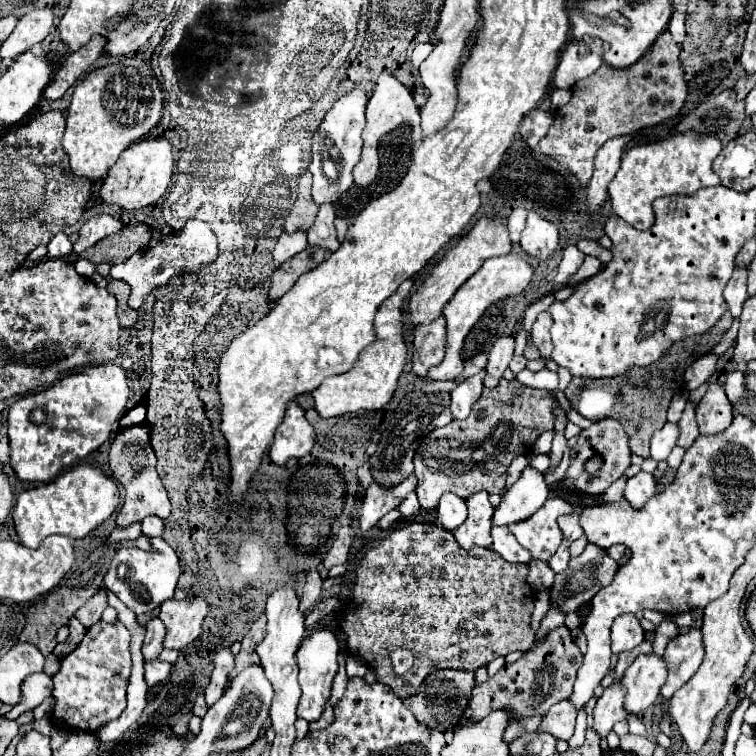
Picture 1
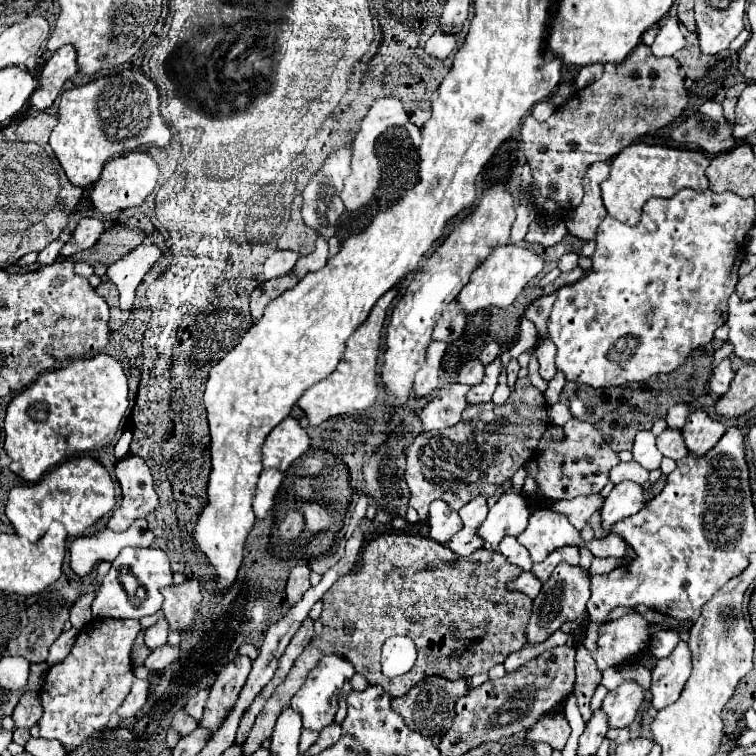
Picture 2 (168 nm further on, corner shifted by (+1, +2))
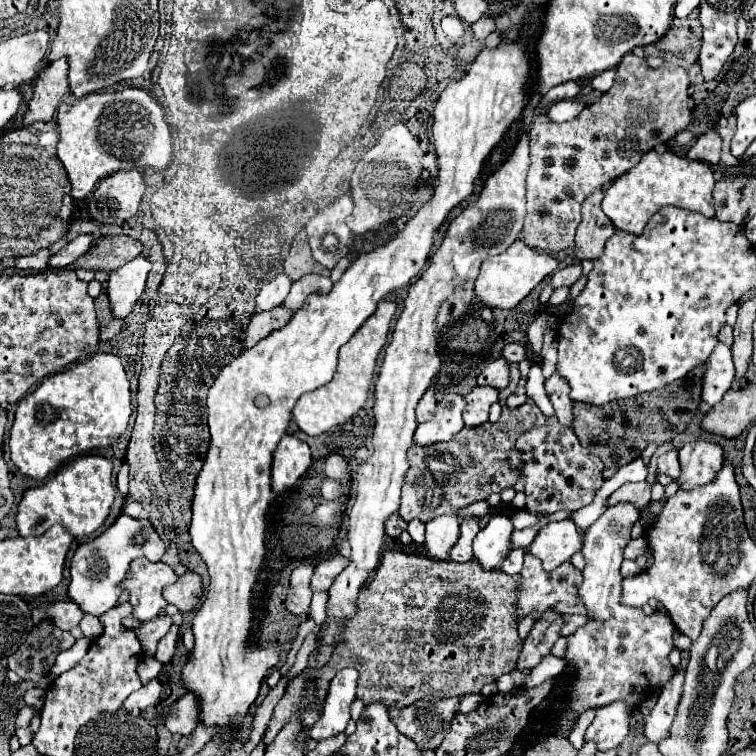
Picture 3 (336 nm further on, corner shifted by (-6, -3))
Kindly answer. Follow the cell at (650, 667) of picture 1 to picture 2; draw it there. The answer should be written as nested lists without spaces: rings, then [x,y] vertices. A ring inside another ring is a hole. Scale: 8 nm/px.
[[[624,681],[618,689],[610,691],[602,703],[610,727],[628,727],[642,707],[644,695],[646,691],[638,681]]]

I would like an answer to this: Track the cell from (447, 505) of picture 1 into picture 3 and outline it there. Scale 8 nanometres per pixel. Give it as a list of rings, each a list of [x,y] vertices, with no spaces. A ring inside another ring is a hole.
[[[439,516],[433,522],[427,522],[425,548],[427,556],[433,560],[449,560],[449,550],[459,538],[459,516]]]

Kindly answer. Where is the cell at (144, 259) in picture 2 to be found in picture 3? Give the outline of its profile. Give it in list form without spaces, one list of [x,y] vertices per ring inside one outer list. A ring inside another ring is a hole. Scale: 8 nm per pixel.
[[[143,256],[123,264],[113,270],[107,280],[107,296],[111,302],[111,314],[115,318],[125,318],[143,294],[151,262]]]

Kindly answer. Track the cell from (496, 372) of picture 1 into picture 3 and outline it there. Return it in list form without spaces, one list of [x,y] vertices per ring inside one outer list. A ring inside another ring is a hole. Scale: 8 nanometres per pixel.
[[[473,388],[467,396],[465,396],[465,412],[463,412],[463,422],[467,428],[475,428],[481,426],[483,422],[487,422],[489,418],[489,408],[493,402],[497,402],[497,392],[493,388]]]

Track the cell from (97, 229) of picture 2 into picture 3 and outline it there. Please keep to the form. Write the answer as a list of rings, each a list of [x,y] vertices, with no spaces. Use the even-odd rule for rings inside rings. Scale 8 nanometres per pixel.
[[[85,234],[77,236],[77,238],[71,240],[65,248],[61,248],[57,254],[53,254],[53,256],[49,258],[49,268],[57,268],[57,270],[67,268],[67,266],[73,264],[81,254],[85,254],[85,250],[89,250],[91,242],[93,242],[91,236],[85,236]]]

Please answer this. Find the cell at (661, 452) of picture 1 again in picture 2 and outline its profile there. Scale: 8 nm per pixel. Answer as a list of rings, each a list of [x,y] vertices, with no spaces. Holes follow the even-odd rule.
[[[638,431],[634,439],[634,449],[632,449],[634,461],[638,461],[644,469],[652,471],[660,467],[662,453],[656,447],[656,435],[652,431]]]

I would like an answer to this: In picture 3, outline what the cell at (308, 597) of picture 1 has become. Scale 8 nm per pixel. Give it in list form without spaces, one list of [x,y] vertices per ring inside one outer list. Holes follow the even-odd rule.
[[[301,564],[291,574],[291,584],[287,590],[285,606],[295,616],[307,616],[309,614],[309,604],[311,604],[311,596],[313,596],[313,592],[309,590],[309,580],[311,580],[313,573],[313,565]]]

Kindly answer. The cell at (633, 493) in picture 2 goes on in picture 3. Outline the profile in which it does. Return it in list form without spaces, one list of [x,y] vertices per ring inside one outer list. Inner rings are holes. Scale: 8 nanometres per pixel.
[[[613,504],[609,506],[595,522],[593,526],[589,526],[585,530],[585,538],[583,538],[583,548],[581,554],[585,556],[585,568],[583,568],[583,582],[579,586],[579,598],[581,604],[585,606],[585,616],[589,618],[589,622],[575,630],[571,636],[567,636],[567,648],[563,654],[563,660],[567,662],[569,668],[573,668],[573,682],[571,682],[571,692],[567,696],[567,702],[561,706],[559,714],[557,714],[557,726],[555,726],[555,734],[567,738],[573,724],[577,722],[577,718],[589,710],[589,708],[601,708],[601,706],[609,706],[617,700],[627,704],[627,712],[633,714],[635,710],[635,702],[633,702],[633,694],[641,694],[641,692],[655,692],[657,688],[663,688],[675,668],[669,662],[669,652],[673,650],[673,632],[675,626],[669,618],[667,612],[653,612],[651,616],[647,616],[641,608],[633,608],[633,606],[625,606],[621,602],[621,582],[623,576],[619,572],[621,562],[623,562],[623,548],[627,546],[627,542],[631,540],[631,528],[633,524],[639,520],[641,512],[635,506],[625,504]]]

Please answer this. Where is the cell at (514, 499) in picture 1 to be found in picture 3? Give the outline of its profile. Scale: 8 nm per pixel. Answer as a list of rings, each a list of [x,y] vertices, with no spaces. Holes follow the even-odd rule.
[[[493,514],[489,524],[479,530],[473,540],[473,556],[485,570],[497,570],[509,554],[509,538],[513,526],[509,516]]]

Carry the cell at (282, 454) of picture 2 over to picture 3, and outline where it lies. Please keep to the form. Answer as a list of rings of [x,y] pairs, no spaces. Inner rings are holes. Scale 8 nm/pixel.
[[[283,436],[275,454],[273,454],[273,494],[281,496],[285,490],[289,490],[311,466],[311,450],[305,442],[301,442],[295,436]]]

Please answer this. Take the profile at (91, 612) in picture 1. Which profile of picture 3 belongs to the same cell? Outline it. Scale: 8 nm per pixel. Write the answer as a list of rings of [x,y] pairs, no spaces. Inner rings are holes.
[[[53,602],[47,606],[47,620],[57,626],[59,630],[71,630],[75,626],[79,626],[83,614],[81,610],[77,610],[77,606],[73,606],[71,602]]]

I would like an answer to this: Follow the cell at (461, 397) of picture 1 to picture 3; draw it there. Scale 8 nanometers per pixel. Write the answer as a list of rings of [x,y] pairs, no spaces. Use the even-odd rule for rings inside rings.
[[[445,394],[441,402],[437,402],[435,416],[429,422],[417,426],[413,442],[419,446],[431,446],[437,442],[451,440],[463,428],[463,418],[461,418],[463,410],[465,410],[463,396]]]

